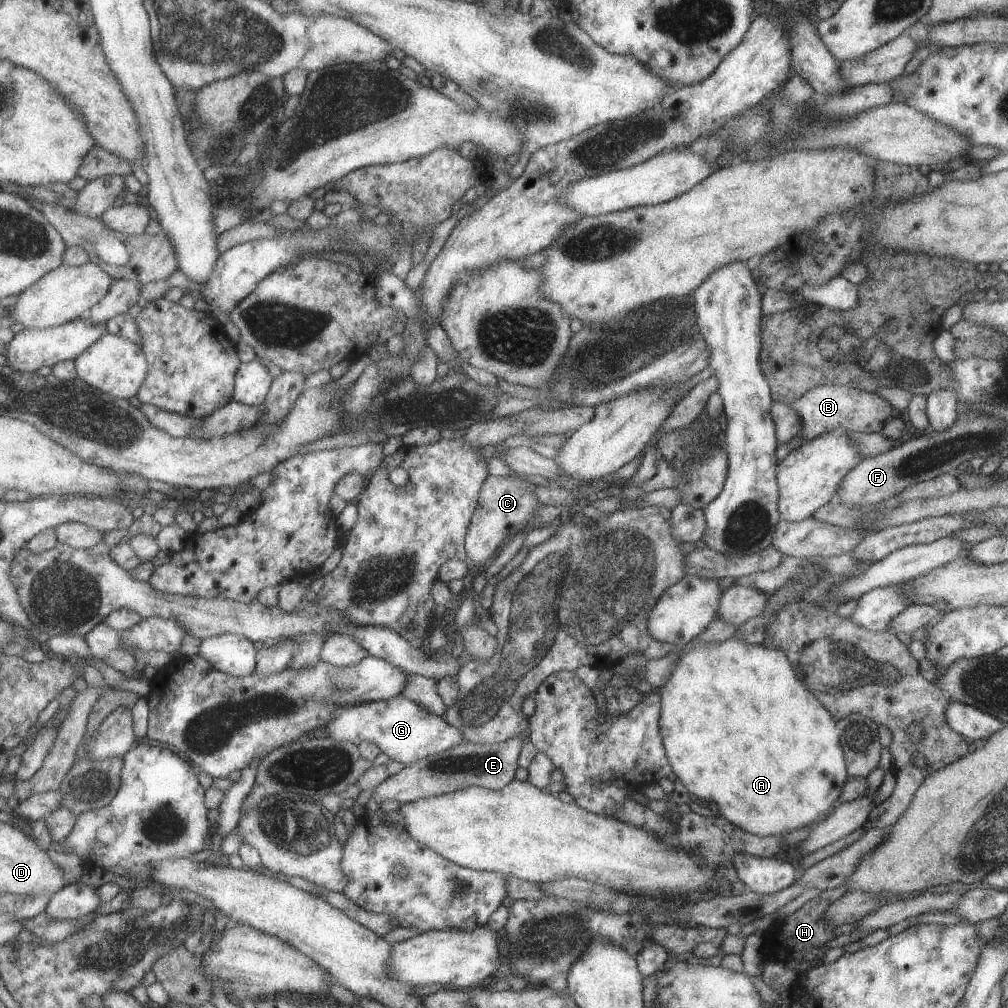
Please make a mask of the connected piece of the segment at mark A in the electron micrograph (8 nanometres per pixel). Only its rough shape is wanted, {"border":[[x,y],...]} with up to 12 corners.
{"border":[[682,647],[660,735],[694,799],[787,835],[840,806],[837,721],[780,650]]}

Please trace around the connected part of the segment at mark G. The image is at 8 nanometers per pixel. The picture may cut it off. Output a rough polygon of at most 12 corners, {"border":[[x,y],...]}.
{"border":[[405,695],[340,707],[336,741],[407,766],[469,742]]}

